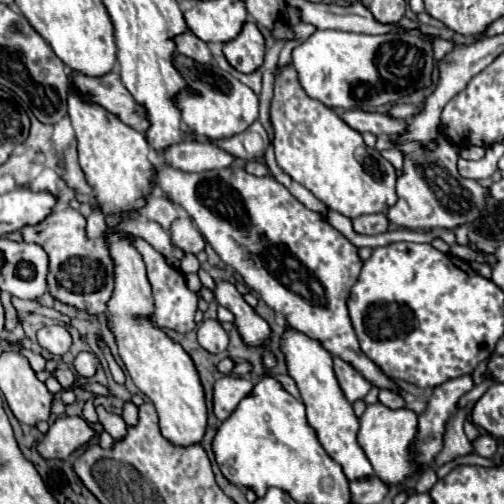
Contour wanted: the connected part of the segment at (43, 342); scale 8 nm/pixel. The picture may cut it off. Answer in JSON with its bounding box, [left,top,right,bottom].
[38,324,72,356]

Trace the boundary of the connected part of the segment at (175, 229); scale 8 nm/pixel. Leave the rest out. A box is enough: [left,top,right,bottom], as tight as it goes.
[170,216,206,254]

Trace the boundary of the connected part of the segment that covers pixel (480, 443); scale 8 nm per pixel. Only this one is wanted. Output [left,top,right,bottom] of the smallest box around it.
[472,434,498,458]

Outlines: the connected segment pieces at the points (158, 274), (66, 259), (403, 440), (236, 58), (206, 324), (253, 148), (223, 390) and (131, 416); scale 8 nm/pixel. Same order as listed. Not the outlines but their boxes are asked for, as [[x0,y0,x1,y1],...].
[[130,236,198,332],[22,206,114,316],[358,402,418,486],[224,22,264,74],[198,320,228,354],[192,120,270,160],[214,376,252,420],[122,401,138,426]]

